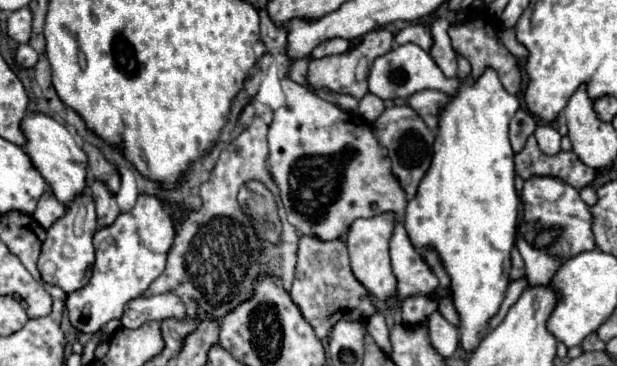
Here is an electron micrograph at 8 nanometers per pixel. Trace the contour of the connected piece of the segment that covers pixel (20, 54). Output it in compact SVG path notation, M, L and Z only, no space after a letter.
M20 44L16 50L16 62L24 68L34 68L38 62L38 52L28 44Z

